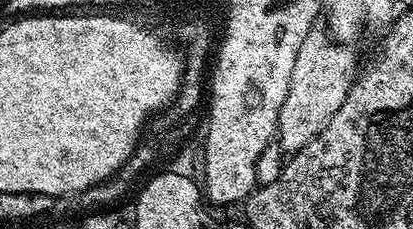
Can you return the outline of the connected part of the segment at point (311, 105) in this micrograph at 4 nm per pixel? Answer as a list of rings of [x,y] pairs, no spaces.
[[[315,29],[304,37],[300,53],[296,53],[296,65],[292,69],[292,81],[288,85],[288,97],[280,105],[276,143],[283,152],[296,153],[308,145],[332,121],[336,109],[344,105],[344,97],[350,92],[356,78],[358,63],[349,46],[332,41],[325,30]]]

